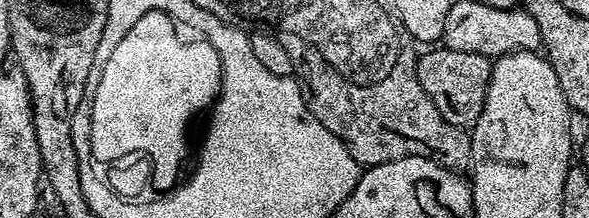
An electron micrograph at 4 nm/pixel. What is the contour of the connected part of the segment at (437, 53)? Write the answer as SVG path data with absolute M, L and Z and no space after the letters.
M432 47L429 49L432 49L429 53L421 52L416 58L418 83L422 83L422 91L426 91L426 95L430 95L430 103L434 103L434 107L438 107L438 111L442 115L442 119L446 119L446 123L461 127L475 125L478 115L482 115L482 107L486 103L486 91L494 64L493 58L483 57L477 53L454 51L447 47Z

